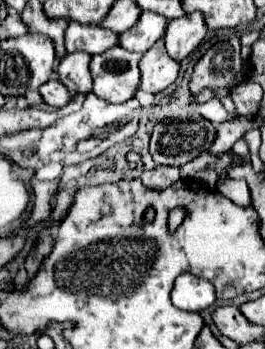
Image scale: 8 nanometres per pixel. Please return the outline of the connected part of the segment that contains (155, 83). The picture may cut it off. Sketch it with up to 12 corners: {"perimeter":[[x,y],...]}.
{"perimeter":[[162,40],[144,52],[140,90],[162,92],[178,78],[178,62]]}

